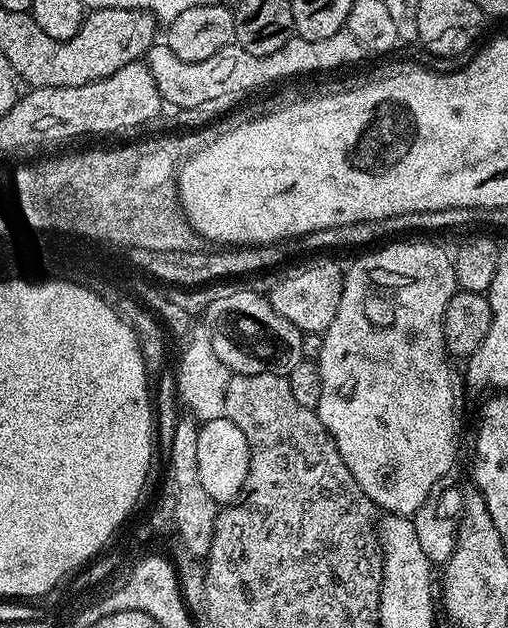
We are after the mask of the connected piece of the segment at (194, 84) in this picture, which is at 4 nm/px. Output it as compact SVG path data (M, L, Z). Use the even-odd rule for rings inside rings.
M347 31L328 35L328 39L304 39L294 35L284 43L278 51L270 55L252 55L244 50L237 43L232 43L216 55L199 61L185 61L180 59L165 43L155 43L144 58L144 63L152 71L152 79L156 79L156 87L162 95L162 100L167 106L175 105L178 109L198 109L209 101L218 101L221 97L230 97L233 93L246 93L249 89L258 89L261 85L270 85L273 81L282 81L285 77L302 77L305 73L326 73L329 69L342 69L345 65L354 65L364 55L364 48L355 35Z

